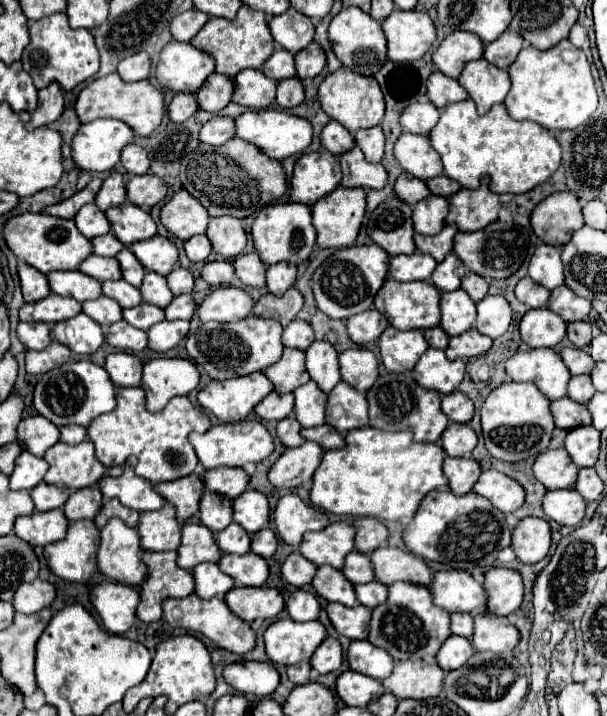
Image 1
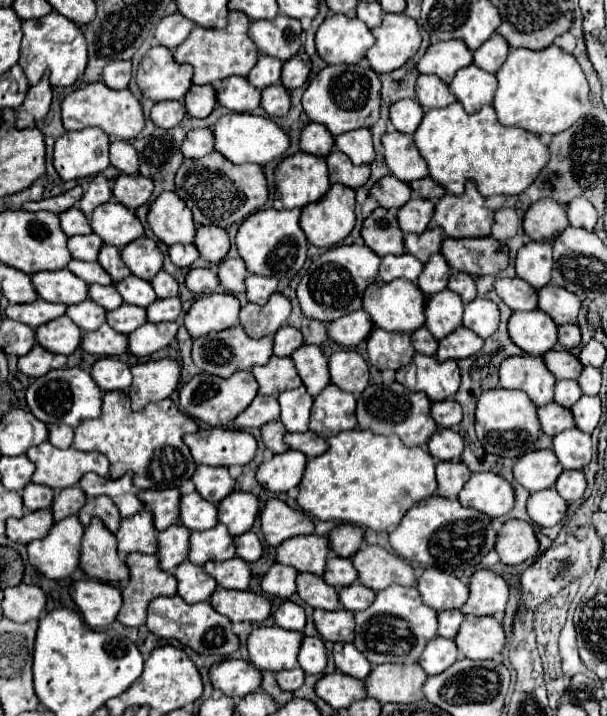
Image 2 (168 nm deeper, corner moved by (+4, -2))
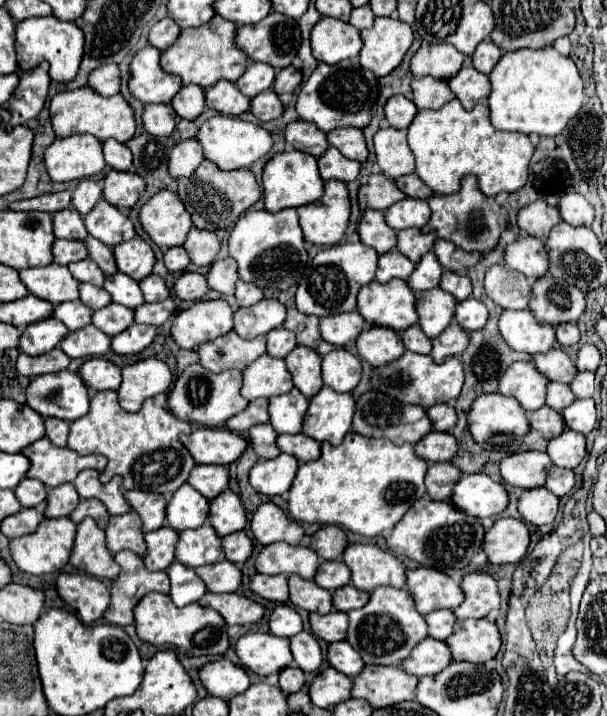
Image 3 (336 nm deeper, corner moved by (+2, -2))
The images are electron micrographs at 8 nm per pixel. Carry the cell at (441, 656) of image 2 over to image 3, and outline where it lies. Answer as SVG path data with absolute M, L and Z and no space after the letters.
M427 637L411 651L407 661L403 661L403 669L415 677L425 677L441 673L451 661L453 657L447 643Z

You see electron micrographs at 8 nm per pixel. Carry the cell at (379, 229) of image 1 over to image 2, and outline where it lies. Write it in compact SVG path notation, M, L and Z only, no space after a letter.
M377 207L365 221L361 229L365 245L379 257L403 255L403 231L397 225L397 211Z

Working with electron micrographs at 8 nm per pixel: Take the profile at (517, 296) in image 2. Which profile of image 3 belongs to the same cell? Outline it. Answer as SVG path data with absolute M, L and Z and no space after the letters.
M495 265L495 267L491 267L487 271L487 275L485 275L485 291L503 309L527 309L529 307L531 285L529 285L527 277L523 277L519 271L511 271L505 265Z

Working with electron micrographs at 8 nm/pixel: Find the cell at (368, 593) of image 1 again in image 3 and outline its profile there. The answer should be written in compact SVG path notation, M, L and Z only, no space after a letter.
M345 585L341 589L335 589L333 593L333 605L337 611L353 611L353 609L361 609L363 605L367 605L369 595L367 591L359 591L353 585Z

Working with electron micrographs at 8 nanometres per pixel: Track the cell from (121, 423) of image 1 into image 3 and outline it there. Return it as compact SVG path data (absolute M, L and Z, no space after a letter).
M99 391L91 397L91 409L87 415L71 423L69 431L69 449L79 455L99 453L107 457L107 467L101 473L101 481L107 483L115 475L123 477L123 489L141 489L155 491L165 495L167 499L175 489L187 483L195 461L187 447L179 441L181 433L191 433L193 425L177 419L169 409L155 405L153 399L147 399L137 413L129 413L121 409L117 391Z

